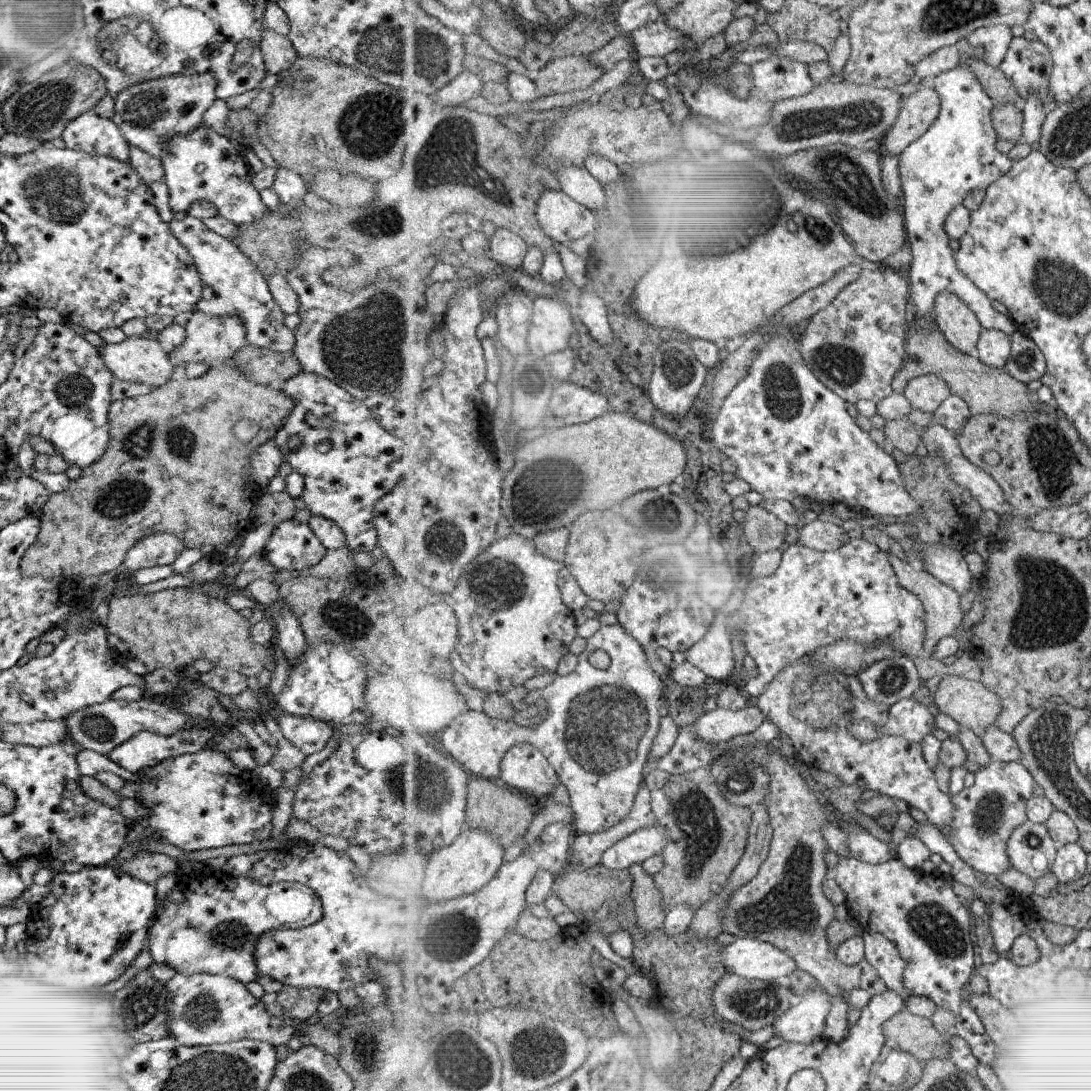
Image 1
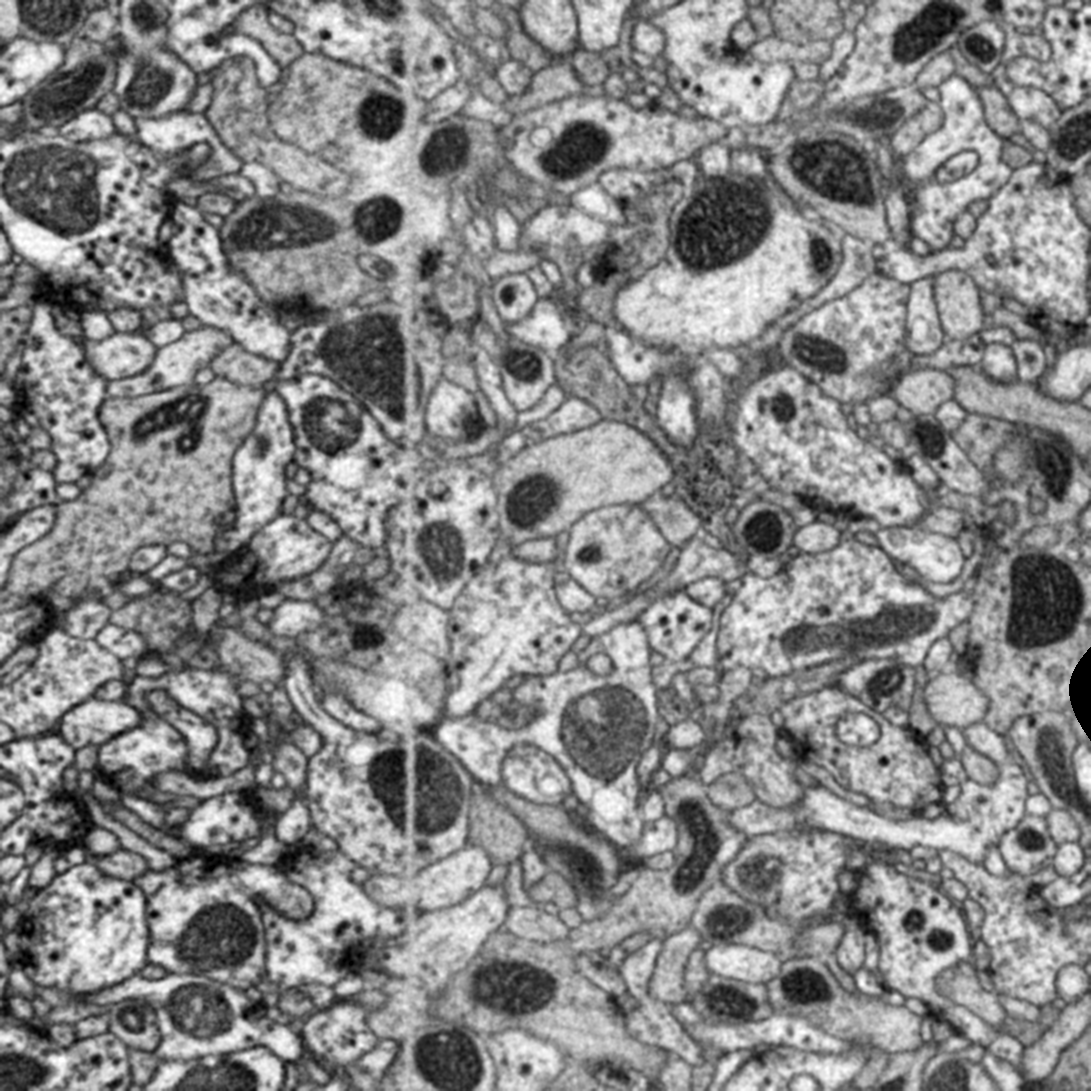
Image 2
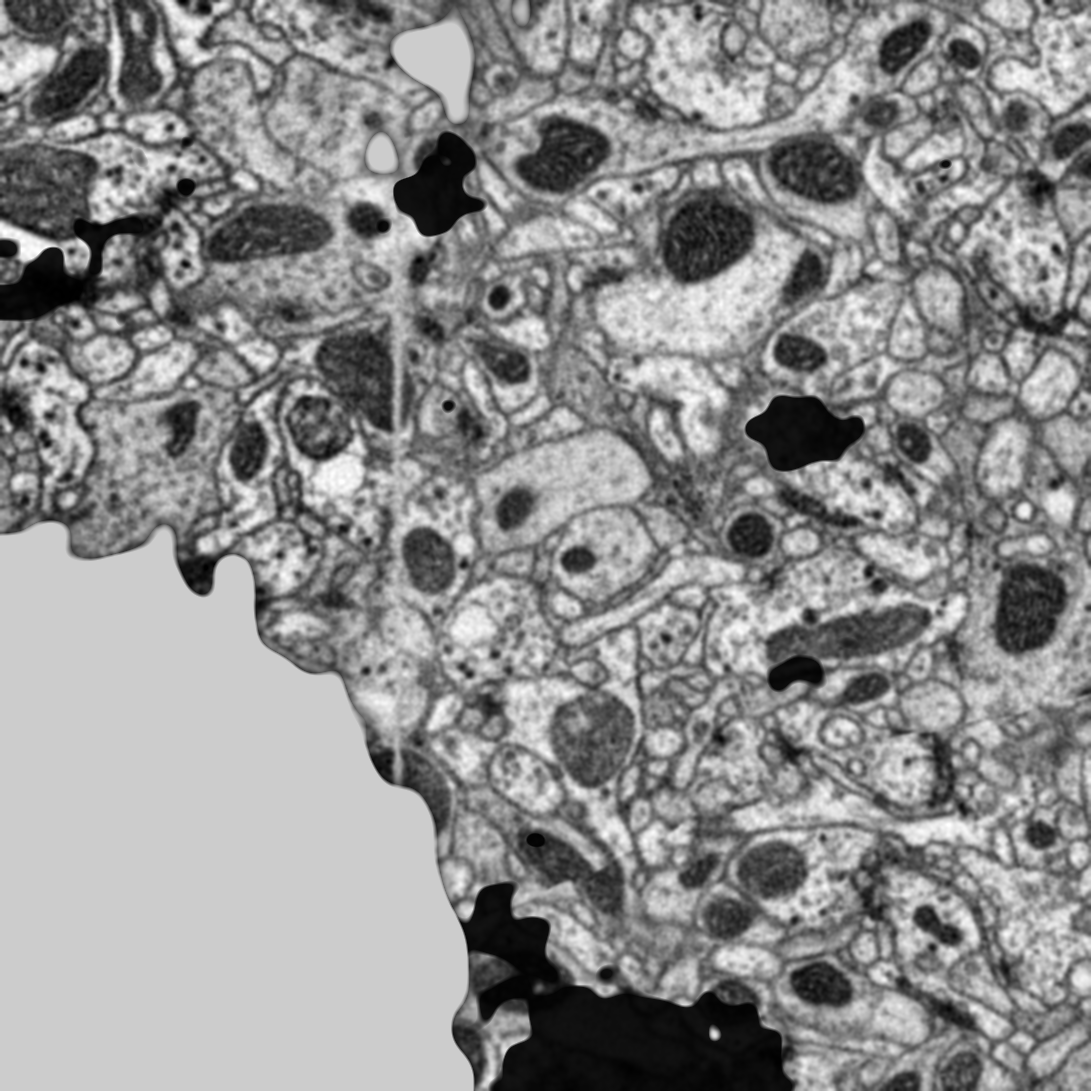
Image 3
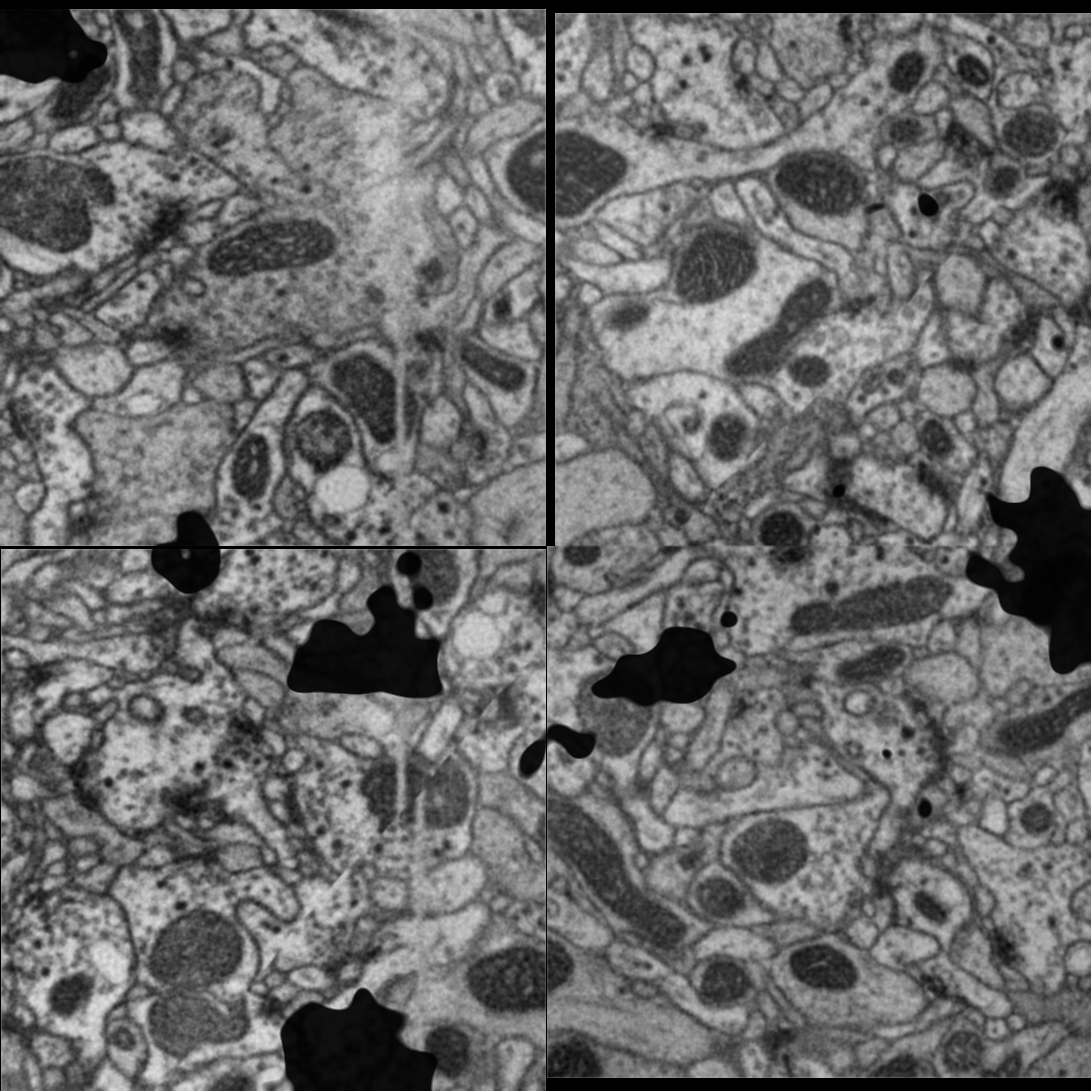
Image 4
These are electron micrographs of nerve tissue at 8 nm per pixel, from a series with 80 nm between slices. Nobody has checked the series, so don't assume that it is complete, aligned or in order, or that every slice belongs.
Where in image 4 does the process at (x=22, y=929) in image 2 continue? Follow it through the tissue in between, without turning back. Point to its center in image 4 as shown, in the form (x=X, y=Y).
(x=72, y=959)

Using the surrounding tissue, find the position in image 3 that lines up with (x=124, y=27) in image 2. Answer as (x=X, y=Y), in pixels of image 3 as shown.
(x=112, y=32)

